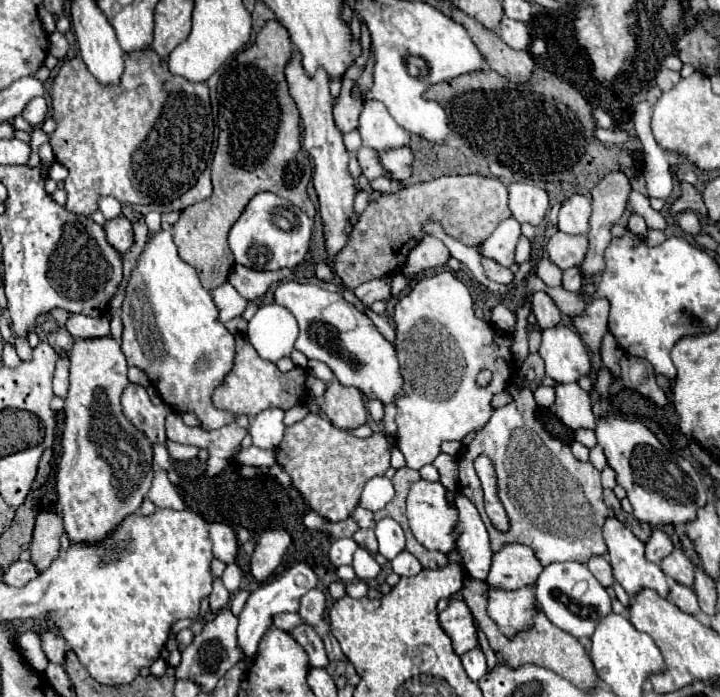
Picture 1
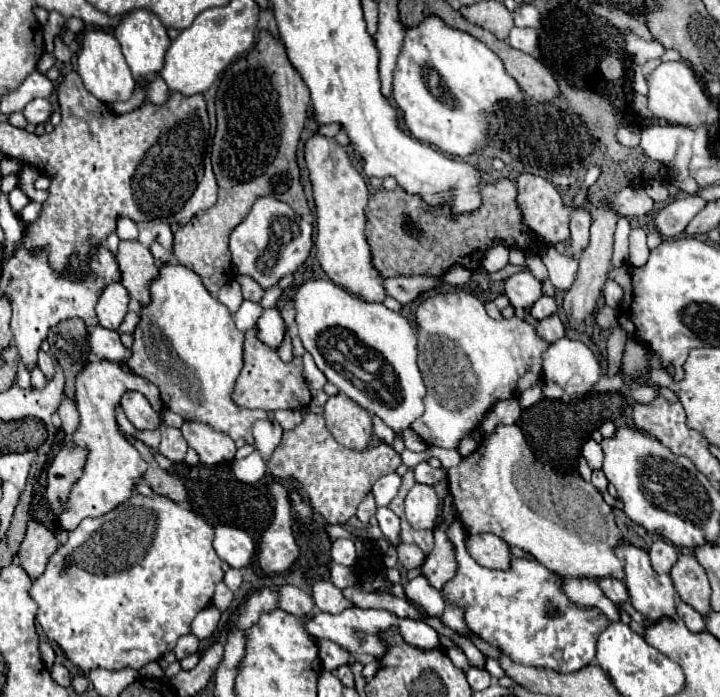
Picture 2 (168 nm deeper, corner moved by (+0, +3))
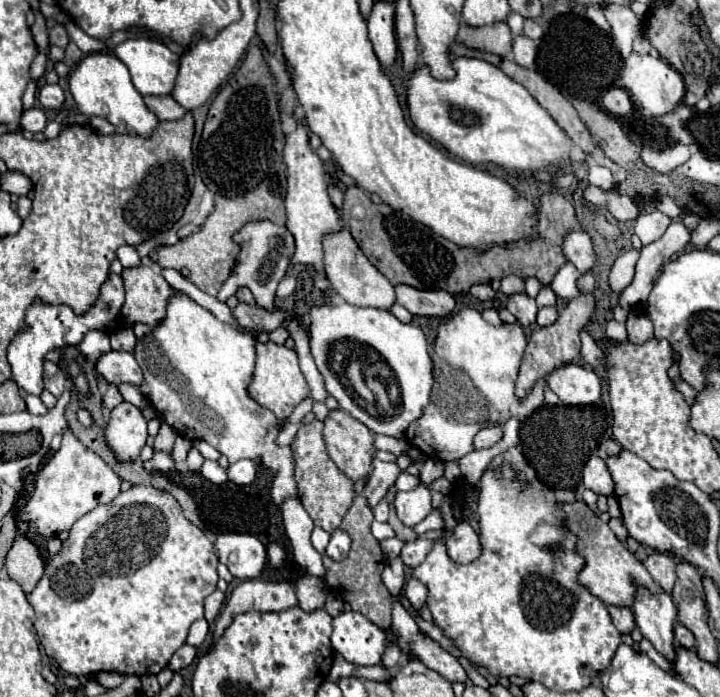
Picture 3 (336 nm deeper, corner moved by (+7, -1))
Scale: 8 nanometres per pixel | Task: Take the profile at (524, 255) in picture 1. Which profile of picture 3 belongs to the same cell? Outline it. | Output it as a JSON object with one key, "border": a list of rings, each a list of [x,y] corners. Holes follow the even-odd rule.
{"border":[[[506,275],[504,279],[502,279],[502,287],[500,287],[500,291],[504,293],[504,295],[514,295],[514,293],[522,293],[524,291],[524,281],[520,279],[520,277],[514,277],[514,275]]]}

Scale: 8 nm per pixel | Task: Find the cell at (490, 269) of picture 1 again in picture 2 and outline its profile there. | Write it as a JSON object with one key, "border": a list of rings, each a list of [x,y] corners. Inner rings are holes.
{"border":[[[529,271],[513,273],[505,279],[505,295],[513,307],[525,309],[541,297],[541,283]]]}

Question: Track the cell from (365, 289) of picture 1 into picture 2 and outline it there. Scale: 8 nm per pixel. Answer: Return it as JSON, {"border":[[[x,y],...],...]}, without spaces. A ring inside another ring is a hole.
{"border":[[[413,275],[413,277],[391,277],[385,279],[385,293],[393,299],[397,299],[399,303],[411,303],[413,299],[417,299],[417,295],[421,295],[423,291],[431,289],[437,285],[439,279],[435,277],[425,277],[425,275]]]}

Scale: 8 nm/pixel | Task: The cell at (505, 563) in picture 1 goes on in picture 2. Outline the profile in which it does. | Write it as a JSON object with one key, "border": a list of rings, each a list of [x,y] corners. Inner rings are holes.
{"border":[[[493,533],[469,535],[469,555],[479,565],[489,567],[489,569],[509,569],[513,561],[509,543],[501,541],[501,537]]]}

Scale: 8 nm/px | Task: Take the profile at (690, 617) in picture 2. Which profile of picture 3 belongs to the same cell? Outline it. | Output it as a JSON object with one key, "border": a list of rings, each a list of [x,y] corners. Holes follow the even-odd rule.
{"border":[[[676,625],[676,629],[674,629],[674,637],[676,637],[676,645],[680,645],[680,647],[684,647],[684,649],[694,649],[696,639],[694,639],[694,635],[692,635],[686,627]]]}

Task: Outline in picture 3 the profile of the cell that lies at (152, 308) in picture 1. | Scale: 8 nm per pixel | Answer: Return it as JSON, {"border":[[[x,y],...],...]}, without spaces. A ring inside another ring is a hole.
{"border":[[[176,295],[168,301],[166,319],[144,339],[136,343],[134,357],[144,371],[144,385],[140,387],[142,395],[154,405],[154,409],[166,415],[164,419],[184,437],[188,439],[204,439],[212,447],[216,447],[222,455],[228,457],[228,463],[236,463],[240,459],[260,457],[262,465],[274,471],[270,497],[276,507],[282,507],[282,501],[296,497],[296,481],[294,481],[294,457],[292,447],[278,447],[276,437],[280,433],[282,423],[274,417],[274,413],[266,407],[260,407],[250,395],[248,385],[254,377],[254,361],[256,361],[256,339],[248,333],[240,333],[236,327],[218,321],[210,311],[202,309],[188,295]],[[168,361],[176,371],[168,371]],[[182,401],[182,405],[180,405]]]}

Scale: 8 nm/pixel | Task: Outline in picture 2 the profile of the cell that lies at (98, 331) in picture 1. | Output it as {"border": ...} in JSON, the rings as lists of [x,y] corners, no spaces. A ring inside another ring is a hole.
{"border":[[[101,325],[87,331],[87,341],[89,341],[93,355],[99,359],[109,359],[109,361],[121,363],[121,361],[127,361],[131,355],[131,351],[123,347],[119,333],[113,329],[105,329]]]}

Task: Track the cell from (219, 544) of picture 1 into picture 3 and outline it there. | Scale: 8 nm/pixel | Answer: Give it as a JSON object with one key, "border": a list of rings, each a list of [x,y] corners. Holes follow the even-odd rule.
{"border":[[[224,533],[214,541],[220,561],[238,579],[260,577],[266,567],[266,545],[248,533]]]}

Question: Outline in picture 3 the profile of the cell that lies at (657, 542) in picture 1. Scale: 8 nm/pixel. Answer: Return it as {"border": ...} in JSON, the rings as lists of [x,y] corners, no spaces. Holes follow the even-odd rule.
{"border":[[[652,553],[652,555],[648,555],[644,565],[646,565],[648,573],[652,575],[652,579],[666,593],[672,593],[672,587],[676,581],[676,563],[666,553]]]}

